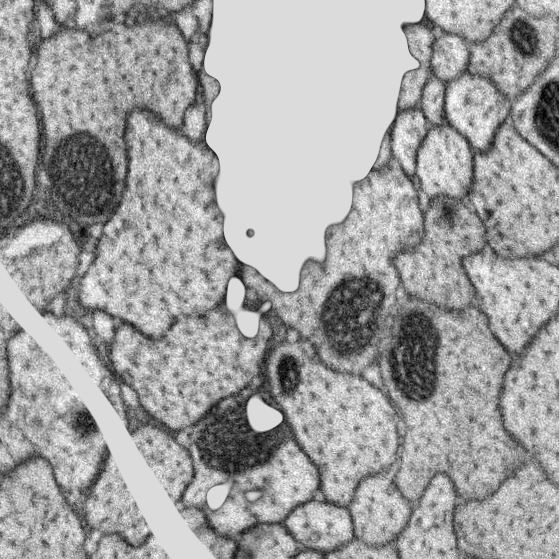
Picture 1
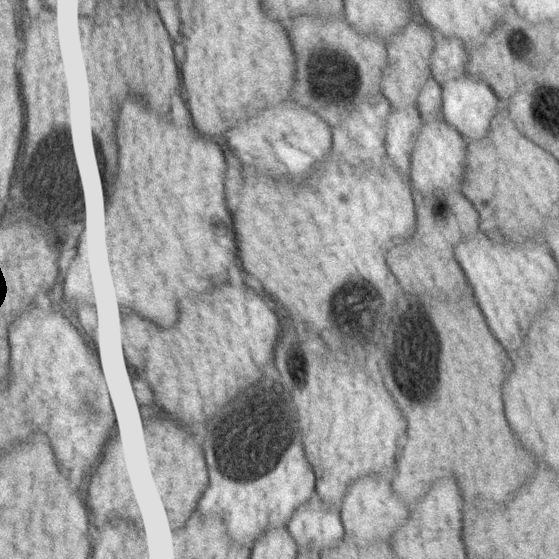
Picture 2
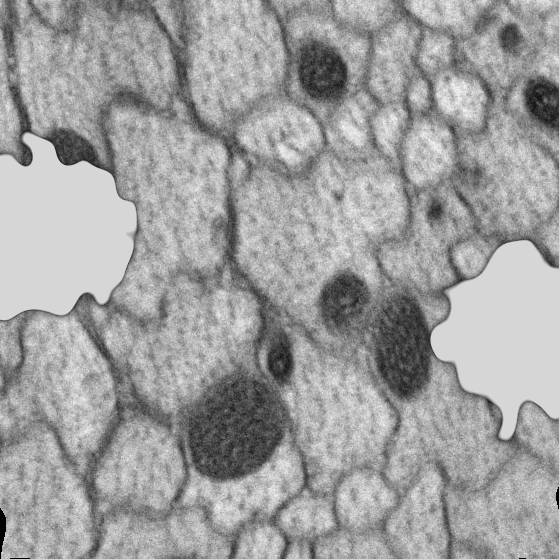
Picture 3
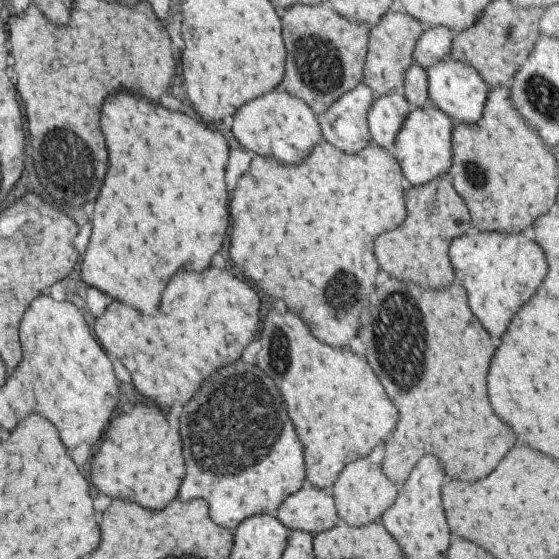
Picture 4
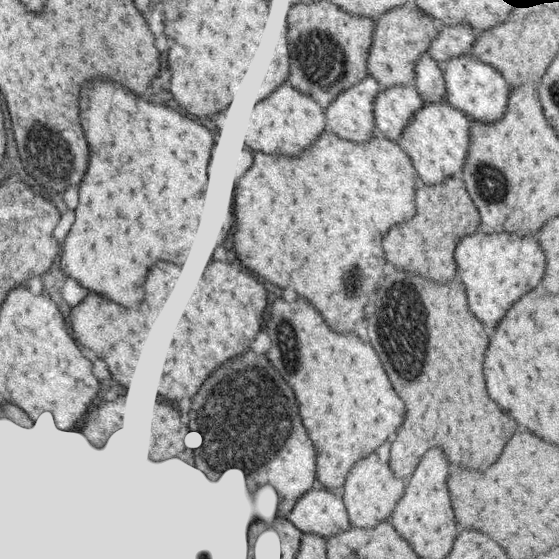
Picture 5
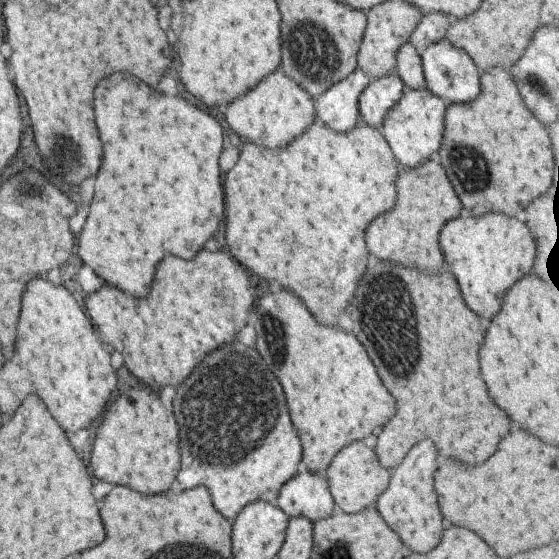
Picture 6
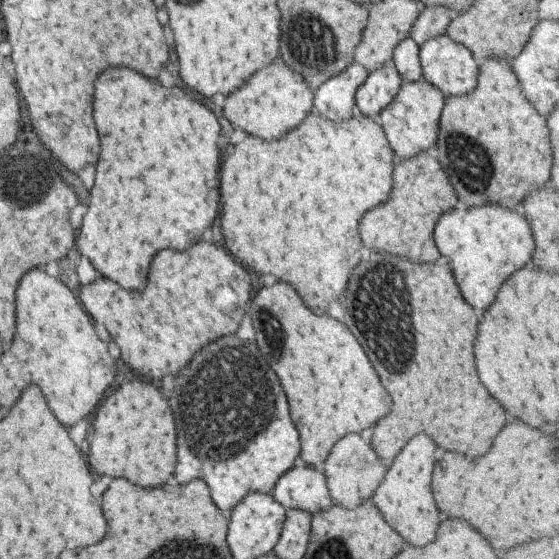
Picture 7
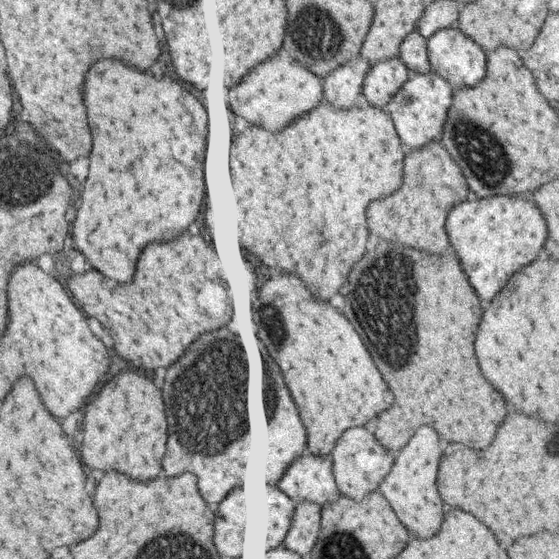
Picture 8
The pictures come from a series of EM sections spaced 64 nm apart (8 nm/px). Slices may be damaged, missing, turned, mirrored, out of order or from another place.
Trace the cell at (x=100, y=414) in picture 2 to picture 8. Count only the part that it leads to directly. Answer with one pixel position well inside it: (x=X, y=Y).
(x=46, y=338)

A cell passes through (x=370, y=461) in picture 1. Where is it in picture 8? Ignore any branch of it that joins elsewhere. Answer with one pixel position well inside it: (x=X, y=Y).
(x=336, y=385)

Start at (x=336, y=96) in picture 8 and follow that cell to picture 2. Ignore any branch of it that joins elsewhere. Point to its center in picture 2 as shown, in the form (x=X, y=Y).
(x=360, y=140)

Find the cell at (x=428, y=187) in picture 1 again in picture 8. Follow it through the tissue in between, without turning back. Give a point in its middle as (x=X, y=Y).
(x=417, y=112)

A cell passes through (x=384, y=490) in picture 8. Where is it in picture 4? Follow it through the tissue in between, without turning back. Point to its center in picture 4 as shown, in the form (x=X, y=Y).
(x=417, y=522)

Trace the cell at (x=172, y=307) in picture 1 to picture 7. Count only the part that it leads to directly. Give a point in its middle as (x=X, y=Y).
(x=158, y=165)

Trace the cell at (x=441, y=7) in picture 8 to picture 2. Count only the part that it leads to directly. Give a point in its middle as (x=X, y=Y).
(x=448, y=57)

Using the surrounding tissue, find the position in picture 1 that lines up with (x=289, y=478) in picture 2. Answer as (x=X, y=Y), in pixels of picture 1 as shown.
(x=286, y=470)

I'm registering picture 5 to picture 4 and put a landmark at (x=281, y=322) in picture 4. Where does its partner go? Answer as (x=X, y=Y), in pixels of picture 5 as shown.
(x=292, y=321)

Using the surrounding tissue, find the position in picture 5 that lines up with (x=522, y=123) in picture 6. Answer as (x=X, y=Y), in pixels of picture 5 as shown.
(x=546, y=134)

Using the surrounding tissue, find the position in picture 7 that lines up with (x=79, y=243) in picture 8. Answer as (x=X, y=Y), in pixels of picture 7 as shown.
(x=84, y=243)

